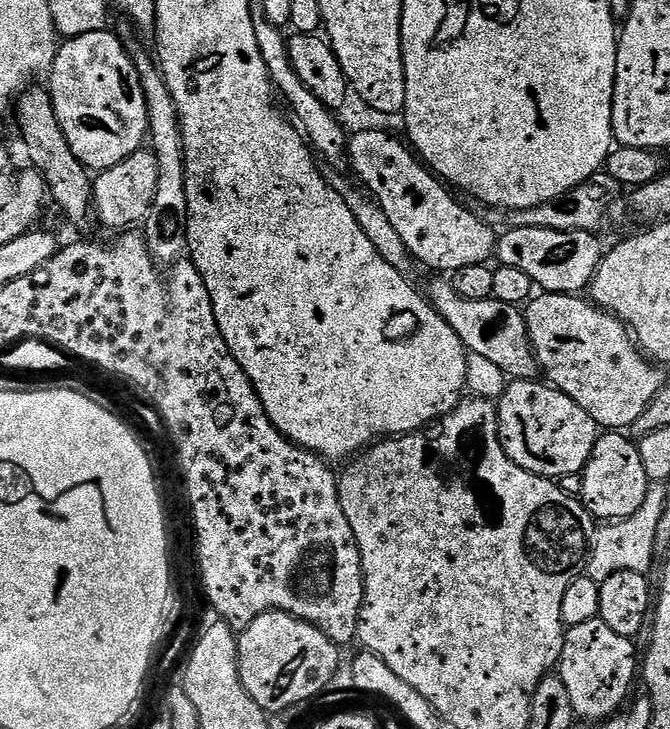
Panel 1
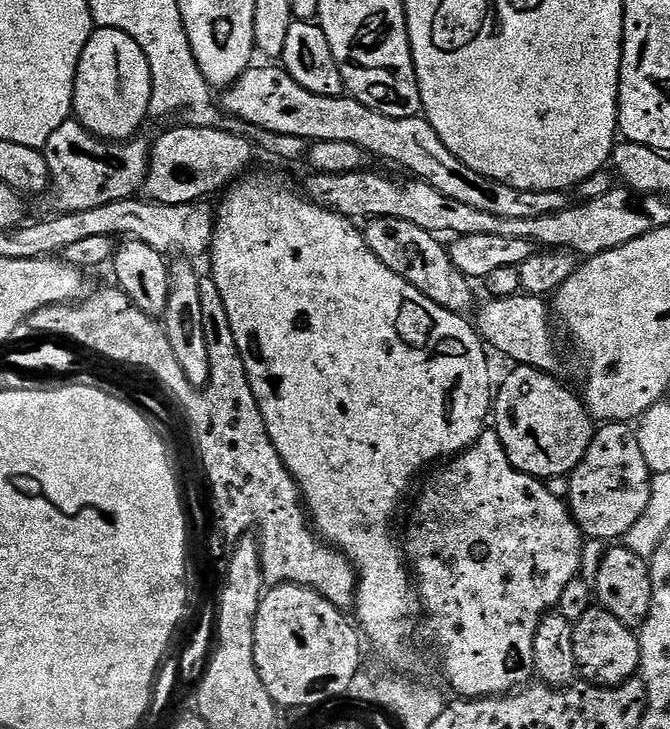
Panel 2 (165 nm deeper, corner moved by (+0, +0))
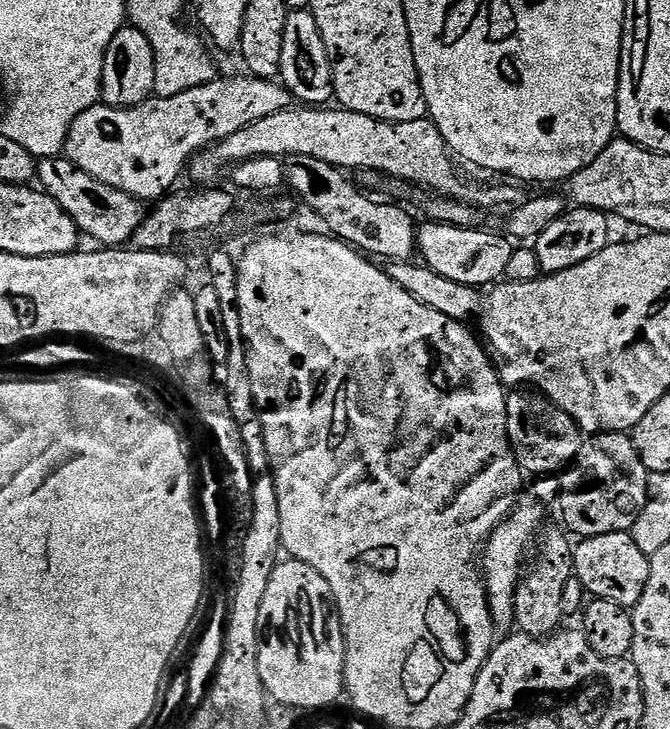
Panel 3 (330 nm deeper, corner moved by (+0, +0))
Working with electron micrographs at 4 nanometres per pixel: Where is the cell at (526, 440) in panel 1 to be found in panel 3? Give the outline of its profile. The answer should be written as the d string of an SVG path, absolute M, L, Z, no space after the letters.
M512 390L507 393L506 399L508 402L508 441L512 444L512 452L521 469L528 474L533 472L532 476L537 478L556 474L568 468L575 456L579 454L582 443L582 433L574 422L574 418L570 418L566 410L554 406L554 402L550 402L535 390Z

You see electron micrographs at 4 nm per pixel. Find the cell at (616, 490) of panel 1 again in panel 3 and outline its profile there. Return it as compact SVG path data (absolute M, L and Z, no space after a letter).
M604 432L587 437L572 463L561 475L561 492L558 509L562 512L563 525L578 538L596 537L598 534L631 531L634 522L648 501L648 468L641 460L631 437L627 433Z

